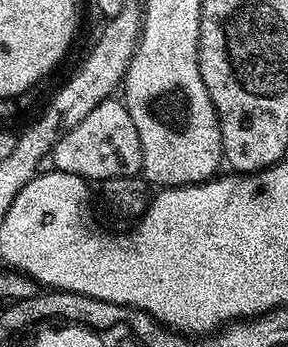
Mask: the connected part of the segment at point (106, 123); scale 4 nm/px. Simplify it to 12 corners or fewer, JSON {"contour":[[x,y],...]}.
{"contour":[[125,101],[96,104],[54,145],[56,170],[101,184],[141,171]]}

